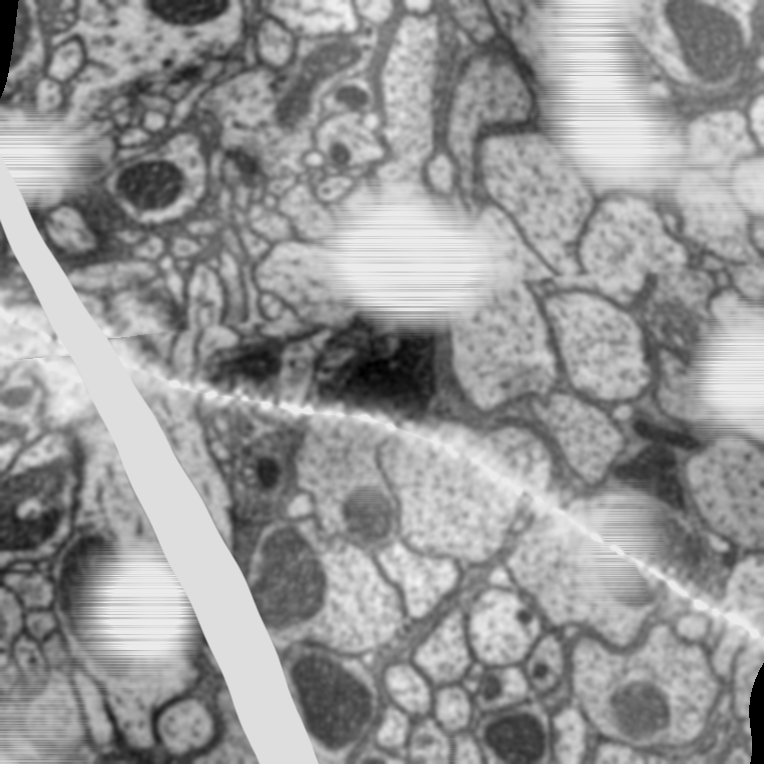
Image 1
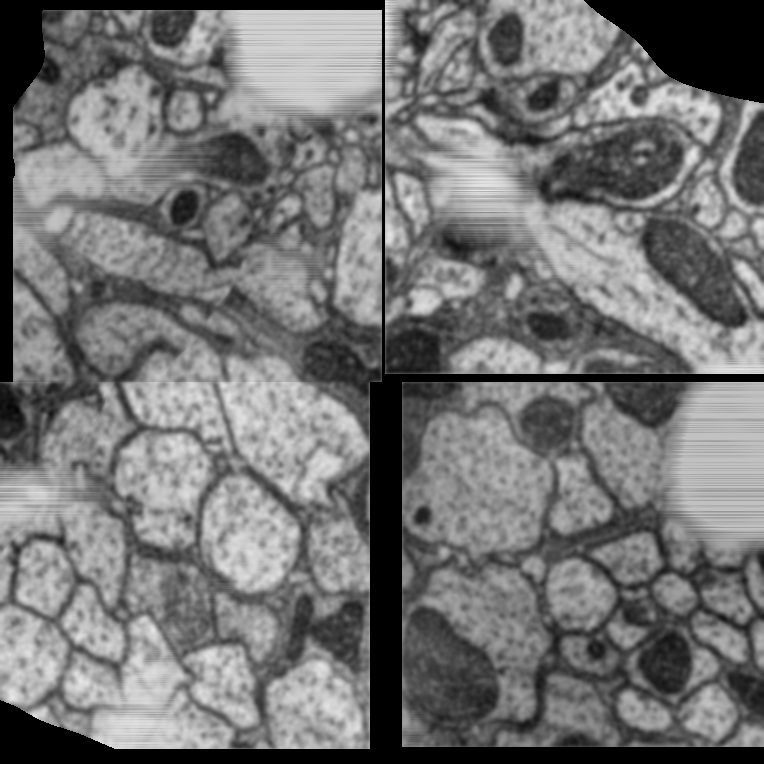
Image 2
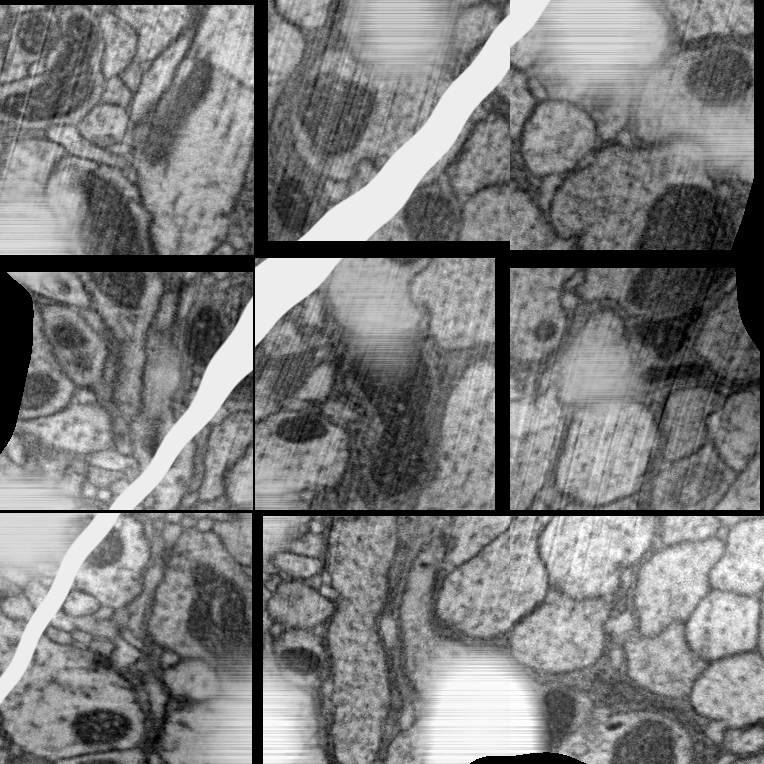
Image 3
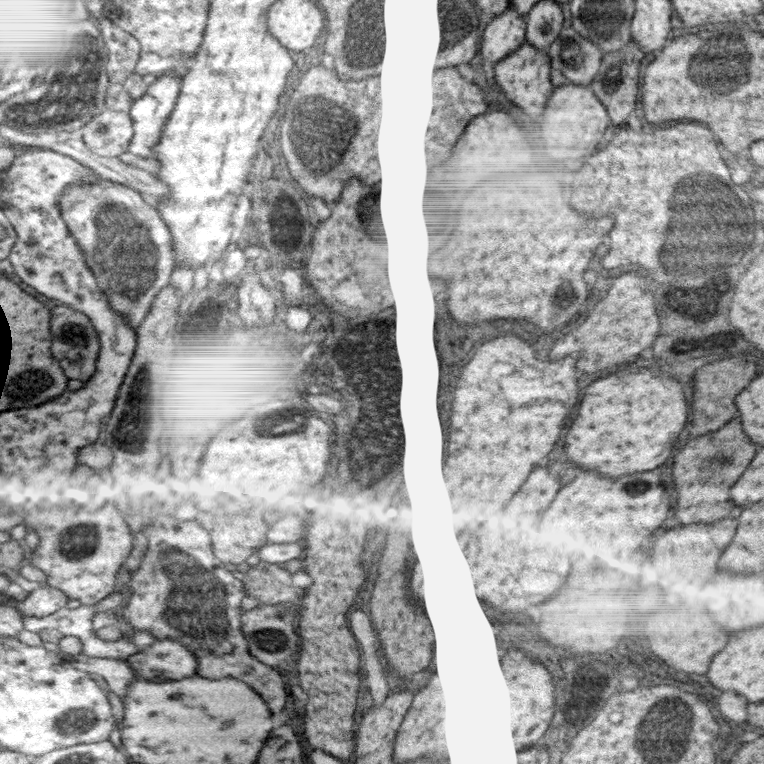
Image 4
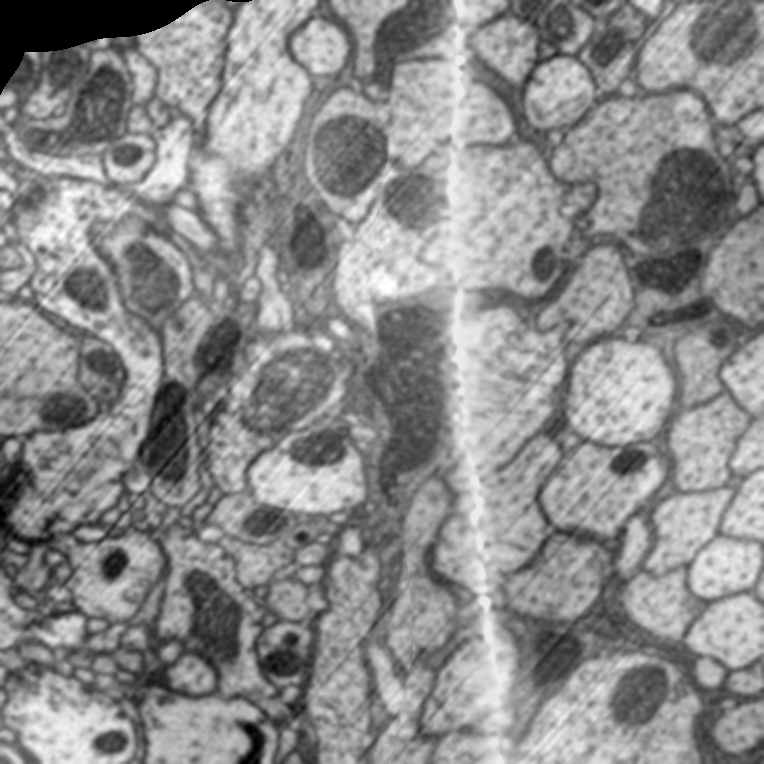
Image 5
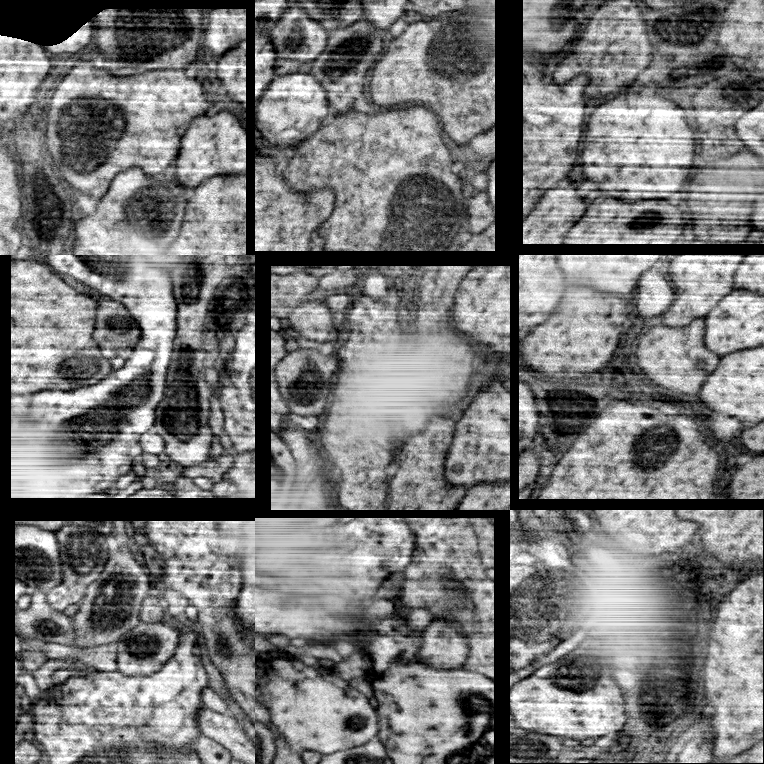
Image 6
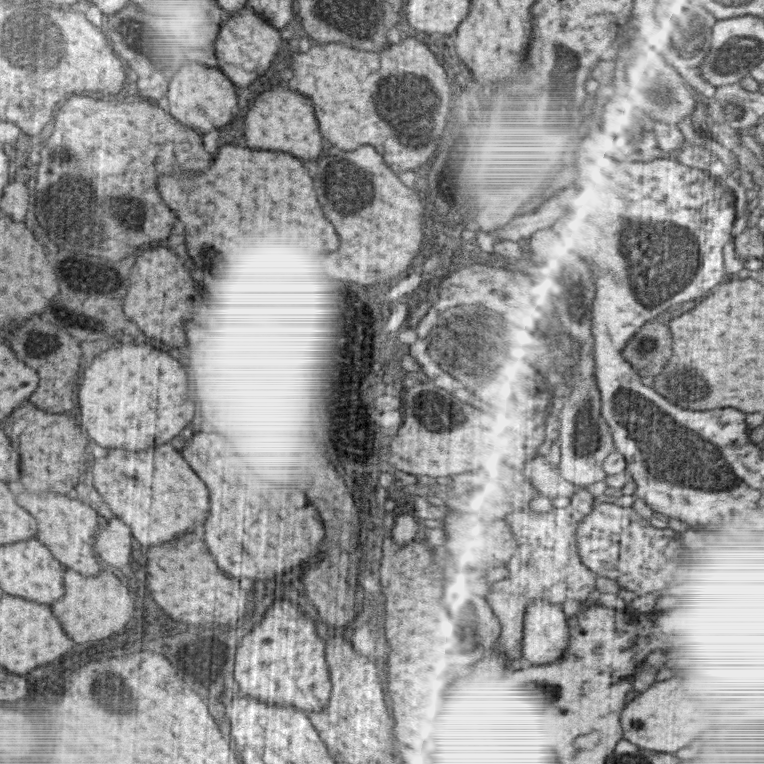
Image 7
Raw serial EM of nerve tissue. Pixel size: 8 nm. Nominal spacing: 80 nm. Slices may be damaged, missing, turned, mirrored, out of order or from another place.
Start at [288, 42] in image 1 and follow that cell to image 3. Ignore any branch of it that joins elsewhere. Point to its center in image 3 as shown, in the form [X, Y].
[191, 680]

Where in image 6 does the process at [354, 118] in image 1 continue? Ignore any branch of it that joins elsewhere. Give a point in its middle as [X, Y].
[313, 320]

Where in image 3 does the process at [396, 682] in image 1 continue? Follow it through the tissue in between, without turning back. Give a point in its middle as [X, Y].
[477, 24]

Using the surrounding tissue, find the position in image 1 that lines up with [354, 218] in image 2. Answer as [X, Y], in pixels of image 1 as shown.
[316, 255]

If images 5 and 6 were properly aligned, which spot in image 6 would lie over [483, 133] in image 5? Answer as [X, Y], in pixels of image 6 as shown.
[221, 169]

